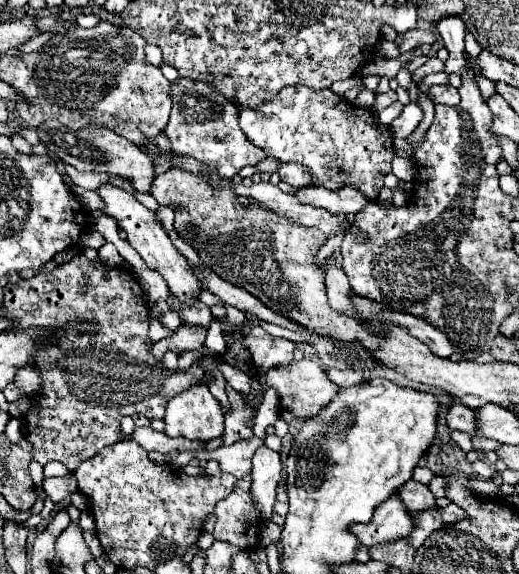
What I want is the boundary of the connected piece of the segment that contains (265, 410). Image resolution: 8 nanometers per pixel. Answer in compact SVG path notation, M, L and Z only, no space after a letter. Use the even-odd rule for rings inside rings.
M267 394L267 402L263 402L263 406L259 408L259 414L255 416L253 434L257 438L265 438L265 428L269 424L275 424L277 414L279 414L279 406L275 406L275 394Z

